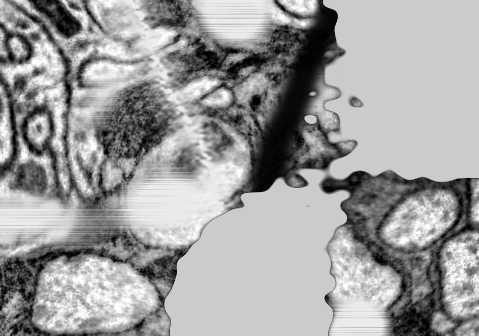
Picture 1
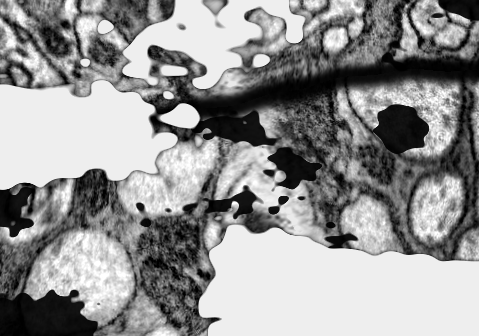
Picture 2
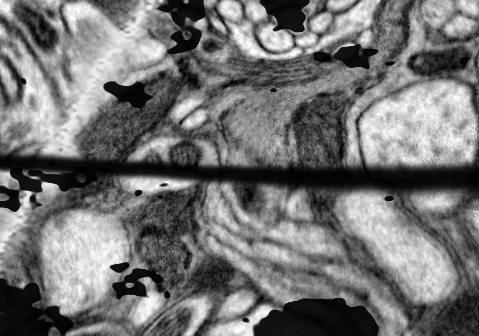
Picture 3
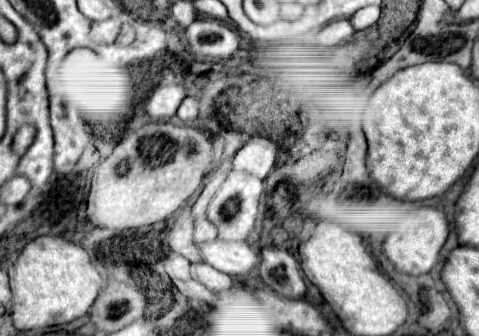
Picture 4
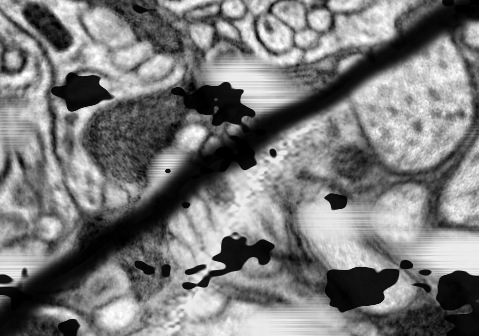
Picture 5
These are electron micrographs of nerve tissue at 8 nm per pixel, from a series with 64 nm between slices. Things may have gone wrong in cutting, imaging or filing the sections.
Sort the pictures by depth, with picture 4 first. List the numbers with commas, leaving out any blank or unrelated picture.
4, 5, 1, 3, 2

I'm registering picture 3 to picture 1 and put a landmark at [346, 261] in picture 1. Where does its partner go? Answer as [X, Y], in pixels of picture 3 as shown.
[387, 233]

